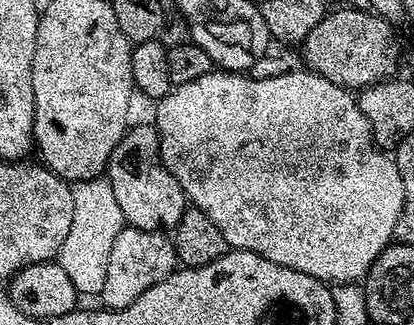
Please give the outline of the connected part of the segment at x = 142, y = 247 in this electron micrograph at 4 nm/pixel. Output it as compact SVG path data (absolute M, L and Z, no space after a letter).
M125 226L117 234L108 256L105 280L100 285L100 303L107 308L127 308L145 290L173 272L176 266L174 241L166 233Z

